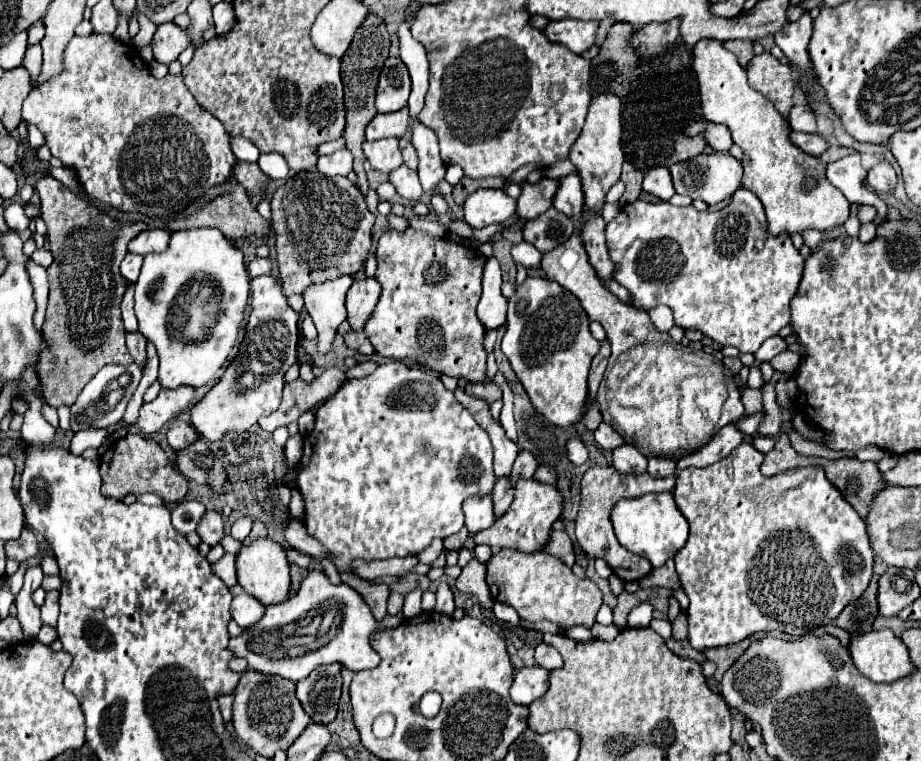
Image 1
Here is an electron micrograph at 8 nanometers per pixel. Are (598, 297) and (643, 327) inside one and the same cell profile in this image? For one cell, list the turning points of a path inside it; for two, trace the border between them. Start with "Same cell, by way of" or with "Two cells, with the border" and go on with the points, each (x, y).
Same cell, by way of (637, 320)

